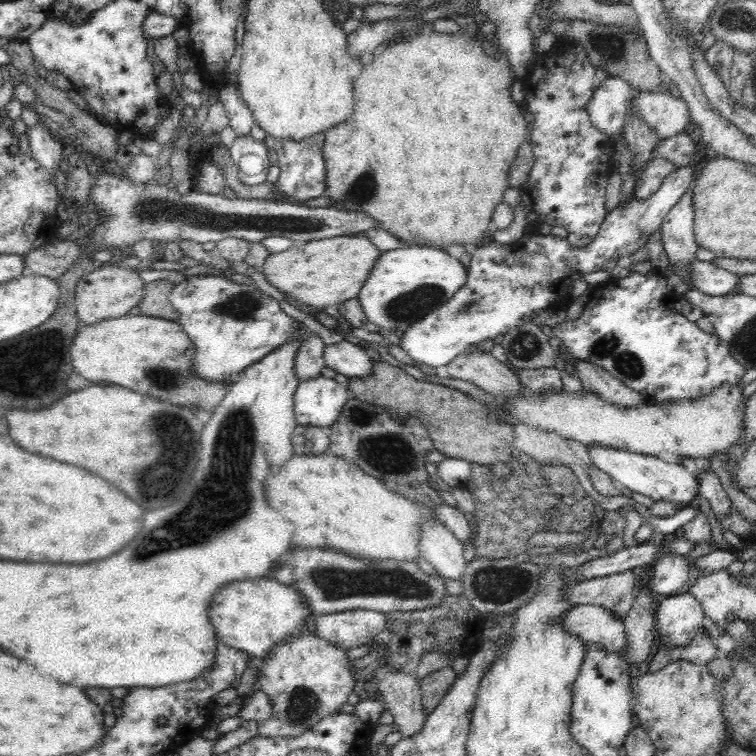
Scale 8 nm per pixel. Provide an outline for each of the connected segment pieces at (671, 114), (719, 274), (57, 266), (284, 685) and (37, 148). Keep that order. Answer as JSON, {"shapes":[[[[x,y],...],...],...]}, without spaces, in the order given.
{"shapes":[[[[631,89],[626,100],[627,115],[644,121],[661,139],[678,132],[686,132],[690,122],[688,105],[682,98],[658,90],[656,92]]],[[[694,258],[691,264],[691,282],[700,292],[711,297],[723,297],[738,294],[739,277],[710,262]]],[[[70,240],[52,241],[23,257],[27,273],[40,276],[44,275],[46,278],[59,282],[59,278],[65,275],[69,271],[69,268],[81,257],[81,248]]],[[[308,633],[276,645],[259,663],[258,681],[272,705],[272,714],[259,722],[259,736],[298,738],[311,731],[325,716],[340,713],[356,684],[353,661],[348,659],[347,652],[341,646]]],[[[41,119],[37,120],[34,126],[27,127],[25,133],[32,158],[50,174],[54,174],[66,154],[62,143],[52,135]]]]}

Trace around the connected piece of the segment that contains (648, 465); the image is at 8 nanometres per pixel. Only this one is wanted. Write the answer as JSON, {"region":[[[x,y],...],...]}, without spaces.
{"region":[[[588,444],[586,449],[589,455],[588,458],[592,461],[592,466],[608,474],[614,483],[618,483],[623,488],[626,487],[655,501],[670,500],[670,502],[688,504],[699,494],[697,479],[686,470],[686,467],[682,467],[678,463],[672,465],[657,457],[618,450],[601,444],[592,444],[592,446]]]}

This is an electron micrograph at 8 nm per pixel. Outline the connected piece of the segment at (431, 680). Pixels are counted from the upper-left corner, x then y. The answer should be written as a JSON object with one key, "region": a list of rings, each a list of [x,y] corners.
{"region":[[[449,664],[417,680],[422,687],[421,699],[424,713],[428,714],[429,711],[434,710],[454,680],[456,680],[456,673]]]}

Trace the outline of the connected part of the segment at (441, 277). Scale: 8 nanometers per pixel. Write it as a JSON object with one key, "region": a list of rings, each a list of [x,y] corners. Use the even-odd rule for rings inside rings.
{"region":[[[420,245],[399,246],[397,249],[387,250],[379,254],[356,299],[358,299],[358,305],[362,307],[366,322],[375,324],[382,330],[403,334],[412,323],[419,321],[421,317],[435,311],[439,305],[452,298],[454,292],[464,284],[466,274],[467,272],[460,261],[446,251]]]}

